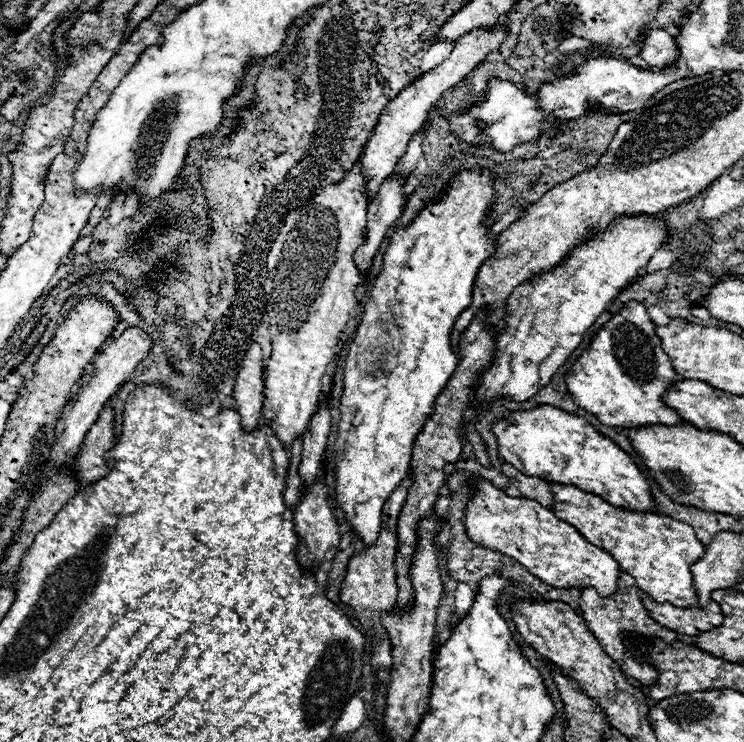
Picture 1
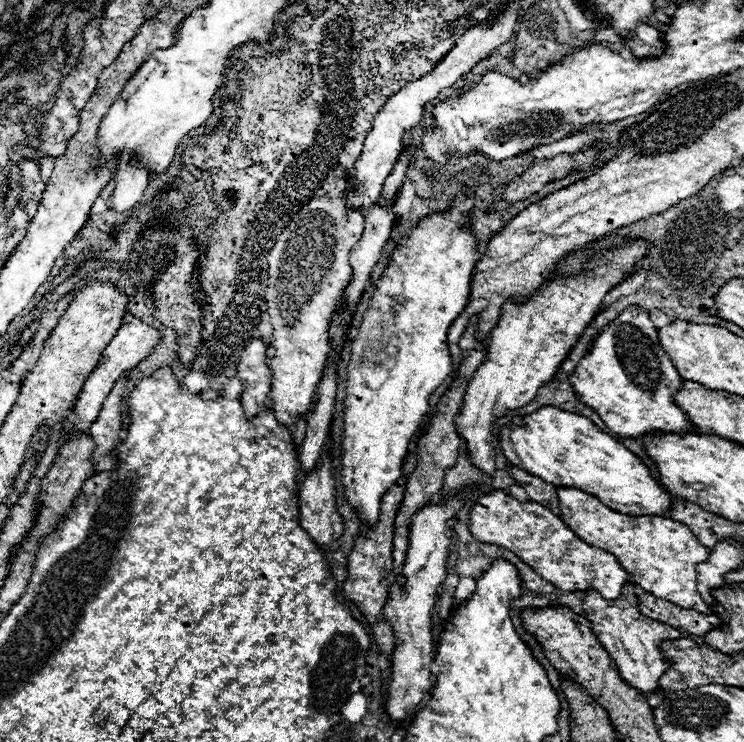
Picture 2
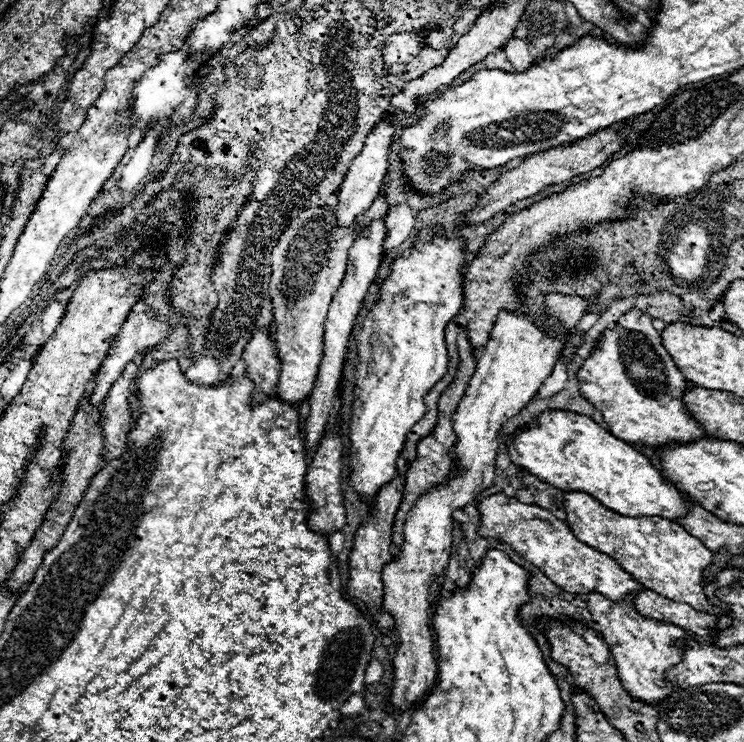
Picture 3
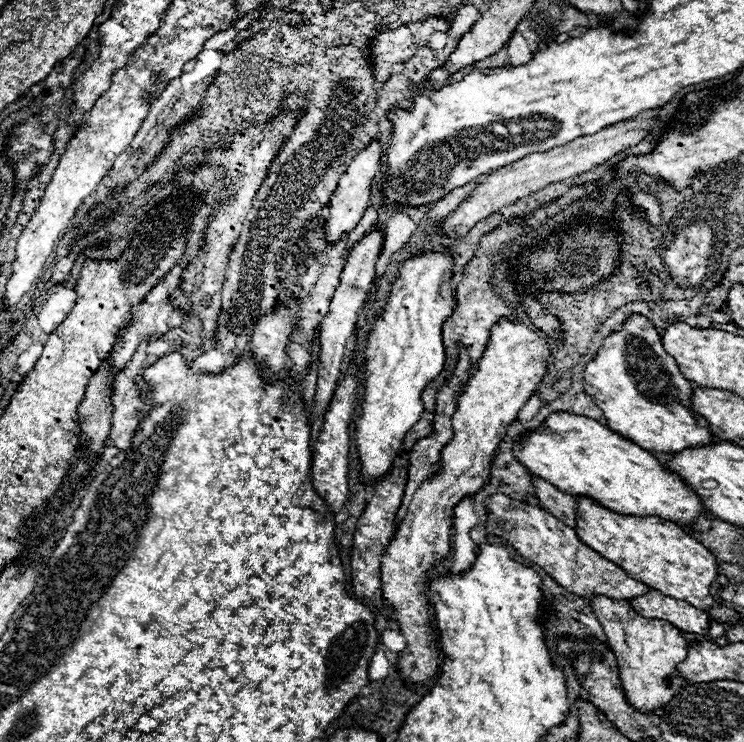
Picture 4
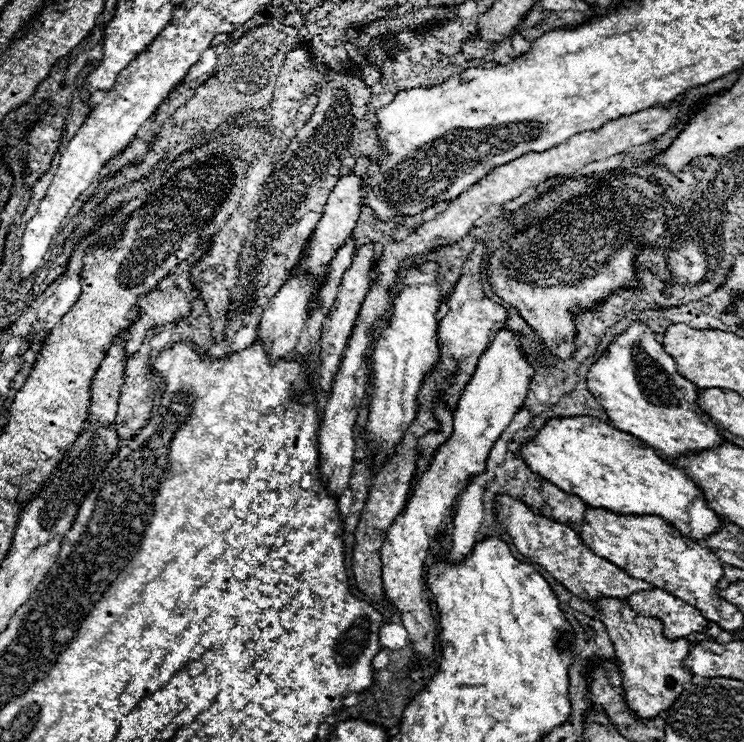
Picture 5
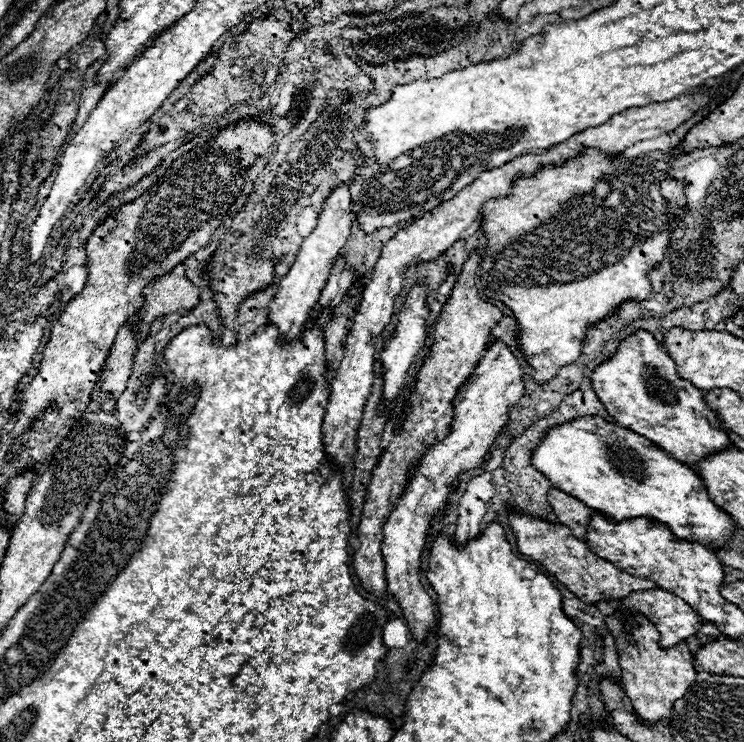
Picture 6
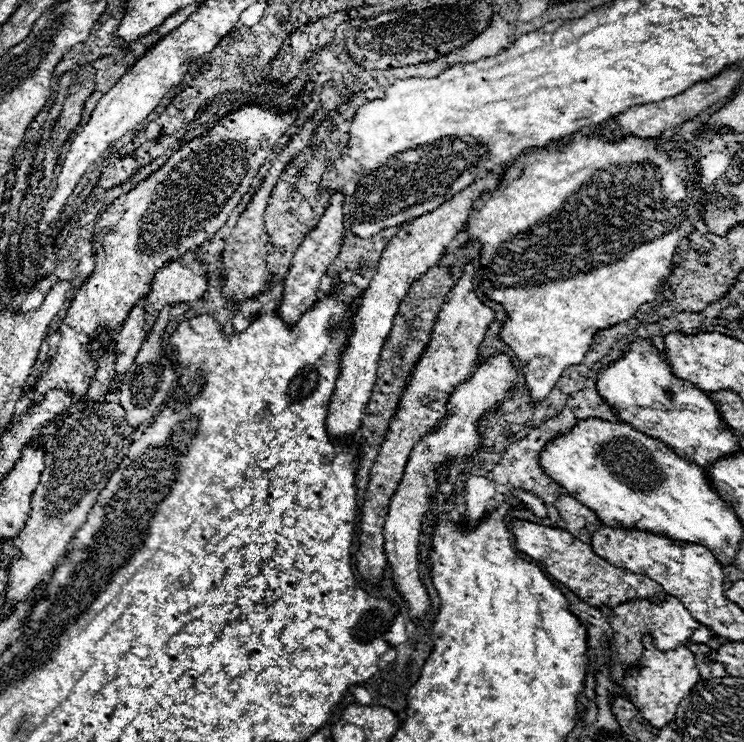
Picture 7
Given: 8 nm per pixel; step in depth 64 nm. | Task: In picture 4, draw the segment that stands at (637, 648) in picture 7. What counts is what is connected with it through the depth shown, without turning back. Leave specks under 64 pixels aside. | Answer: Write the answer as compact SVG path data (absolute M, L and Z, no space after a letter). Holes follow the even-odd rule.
M650 590L642 596L630 600L632 608L644 618L658 618L674 624L682 632L694 634L708 634L711 619L702 612L681 600L664 598L658 590Z

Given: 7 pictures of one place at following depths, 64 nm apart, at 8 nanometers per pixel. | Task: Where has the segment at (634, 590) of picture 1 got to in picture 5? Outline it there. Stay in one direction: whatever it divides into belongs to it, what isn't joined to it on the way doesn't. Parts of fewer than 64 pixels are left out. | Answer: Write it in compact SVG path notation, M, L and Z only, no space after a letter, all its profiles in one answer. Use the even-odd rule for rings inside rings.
M600 598L596 604L598 604L600 620L606 626L606 632L614 644L616 660L622 672L622 688L626 694L626 702L634 708L638 716L644 718L654 718L660 712L668 710L676 700L676 696L680 696L682 684L692 680L690 672L682 668L682 662L690 652L688 640L666 638L660 620L636 614L626 604L626 600Z

